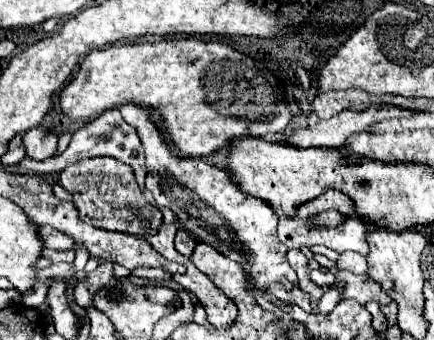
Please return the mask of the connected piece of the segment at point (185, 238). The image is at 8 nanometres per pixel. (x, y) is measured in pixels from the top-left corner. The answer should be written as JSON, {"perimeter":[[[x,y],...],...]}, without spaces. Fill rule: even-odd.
{"perimeter":[[[179,230],[179,232],[177,232],[177,238],[175,238],[175,250],[177,250],[179,254],[191,256],[193,250],[195,250],[195,246],[197,246],[197,242],[195,242],[195,238],[193,238],[189,232],[185,232],[185,230]]]}

